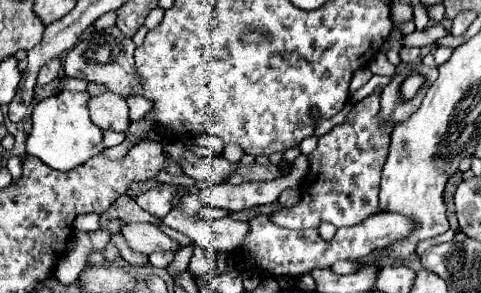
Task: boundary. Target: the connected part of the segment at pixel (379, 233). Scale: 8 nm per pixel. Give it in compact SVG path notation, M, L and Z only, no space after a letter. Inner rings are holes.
M378 213L368 217L364 223L354 227L340 227L332 241L324 241L318 235L318 229L302 229L292 231L274 225L268 215L258 215L250 221L250 231L244 239L244 245L240 247L244 259L248 265L254 267L256 273L268 273L274 277L300 277L316 267L330 267L334 261L346 259L346 261L358 261L366 259L370 253L388 247L388 243L406 239L408 233L416 229L416 223L408 219L408 215L396 215L396 213Z

